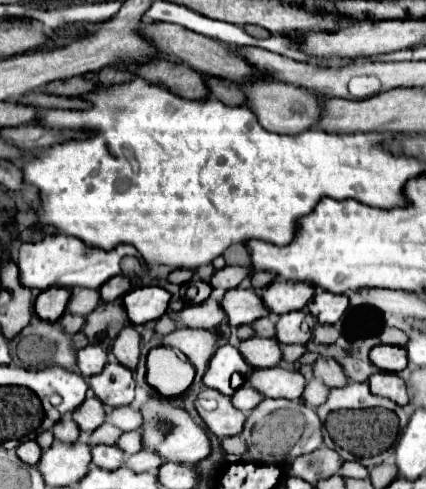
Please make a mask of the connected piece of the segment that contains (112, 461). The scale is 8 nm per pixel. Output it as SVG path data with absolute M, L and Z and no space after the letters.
M96 445L92 447L92 463L102 469L118 469L124 465L126 455L114 445Z

